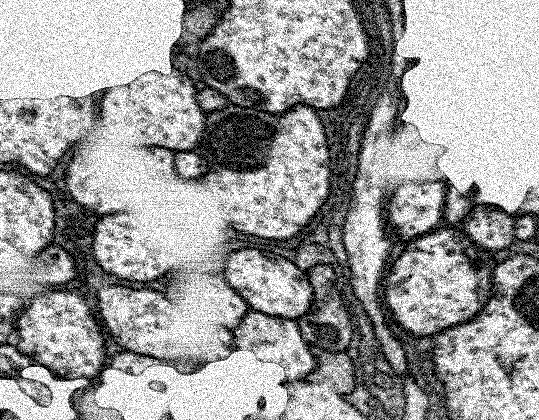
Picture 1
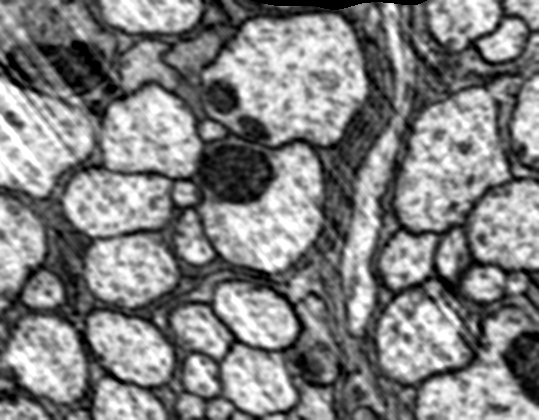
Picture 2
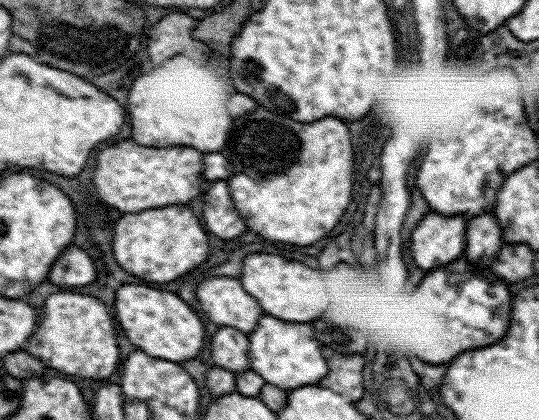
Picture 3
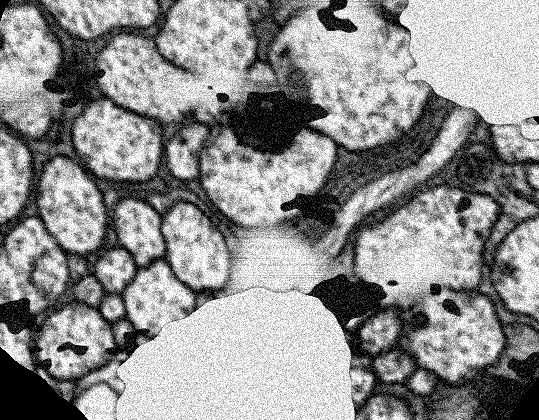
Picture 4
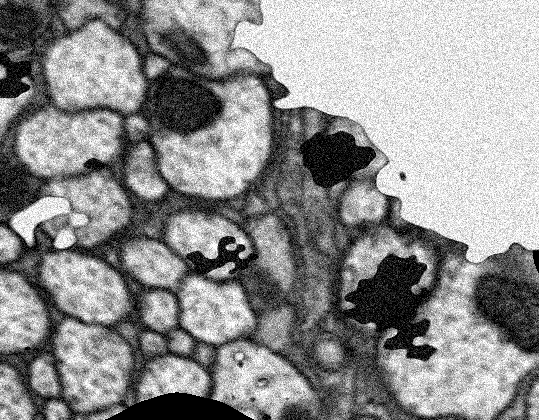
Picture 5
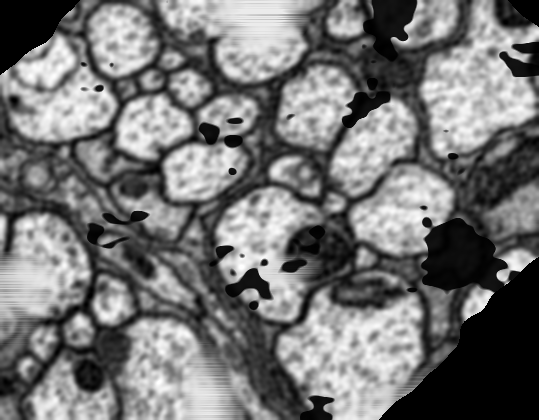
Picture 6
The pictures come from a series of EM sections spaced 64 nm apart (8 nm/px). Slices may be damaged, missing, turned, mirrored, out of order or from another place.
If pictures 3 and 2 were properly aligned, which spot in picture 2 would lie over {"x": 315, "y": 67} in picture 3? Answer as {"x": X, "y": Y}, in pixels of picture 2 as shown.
{"x": 286, "y": 92}

